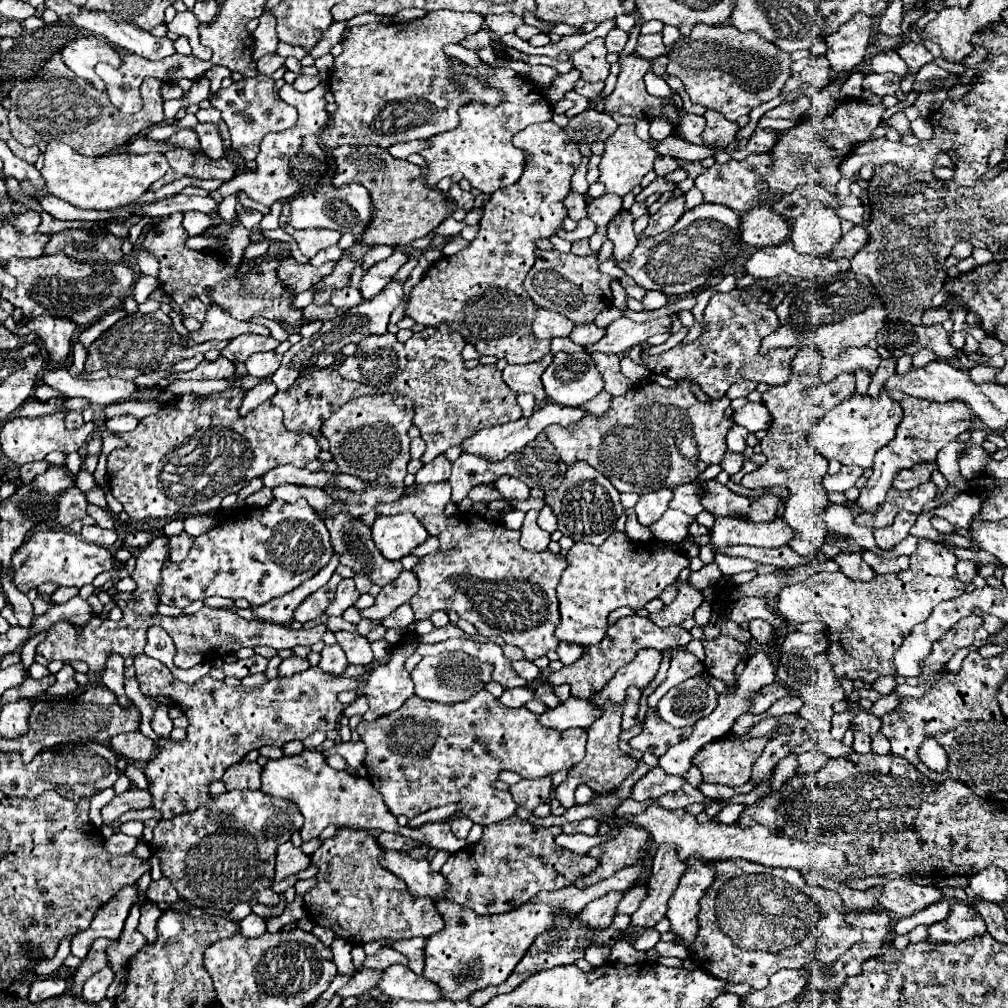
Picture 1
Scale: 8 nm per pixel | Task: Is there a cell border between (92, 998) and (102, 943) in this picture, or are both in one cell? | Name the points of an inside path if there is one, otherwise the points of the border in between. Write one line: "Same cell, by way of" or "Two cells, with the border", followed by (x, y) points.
Two cells, with the border (80, 996), (84, 983), (89, 978), (91, 978), (93, 974), (100, 972), (103, 968), (105, 968), (105, 966), (109, 965)

